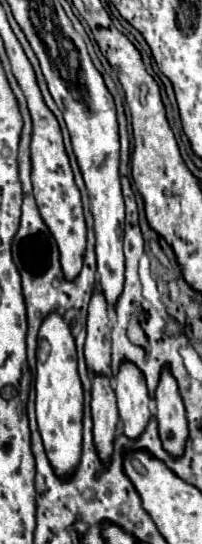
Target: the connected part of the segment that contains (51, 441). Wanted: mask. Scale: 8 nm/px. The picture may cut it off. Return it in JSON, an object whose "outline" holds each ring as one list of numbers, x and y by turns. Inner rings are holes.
{"outline":[[58,313,46,315,38,333,38,367,36,367,36,417,38,429,56,473,72,473,80,461,82,449,82,401,84,389,78,377,76,343,68,323]]}

